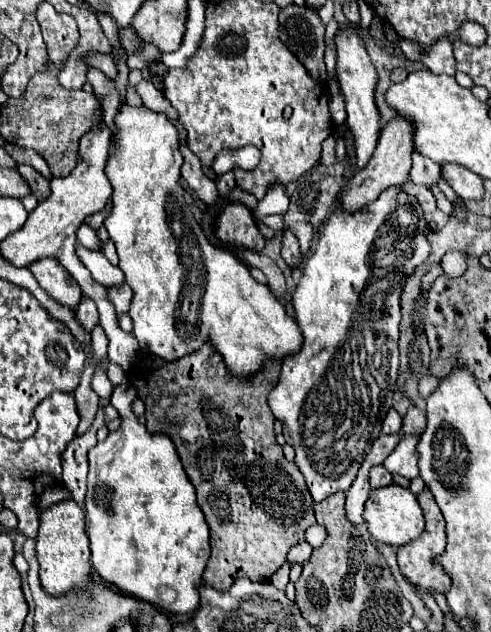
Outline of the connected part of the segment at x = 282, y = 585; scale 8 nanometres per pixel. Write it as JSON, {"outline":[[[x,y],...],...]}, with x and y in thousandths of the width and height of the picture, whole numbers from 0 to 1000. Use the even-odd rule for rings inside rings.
{"outline":[[[578,892],[570,902],[562,902],[562,908],[550,915],[550,921],[554,921],[566,934],[582,934],[582,927],[587,927],[587,908],[591,908],[591,896]]]}

